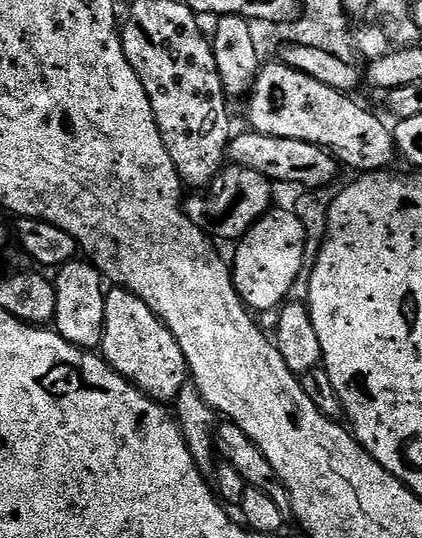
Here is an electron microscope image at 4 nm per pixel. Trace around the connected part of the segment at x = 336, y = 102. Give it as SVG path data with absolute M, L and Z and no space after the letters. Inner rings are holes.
M275 61L261 68L254 88L250 90L248 104L250 103L250 123L253 130L259 131L268 137L284 137L292 141L308 141L320 149L334 156L343 168L351 167L354 173L377 173L385 171L396 159L394 150L394 137L391 128L386 127L382 119L377 119L366 107L361 107L347 92L337 91L328 85L320 85L316 77L308 77L308 73L300 73L286 63Z

